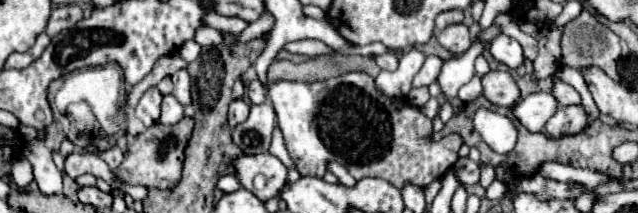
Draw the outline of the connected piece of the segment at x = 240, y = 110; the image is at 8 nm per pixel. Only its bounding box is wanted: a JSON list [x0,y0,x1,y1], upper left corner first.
[228,99,250,127]

